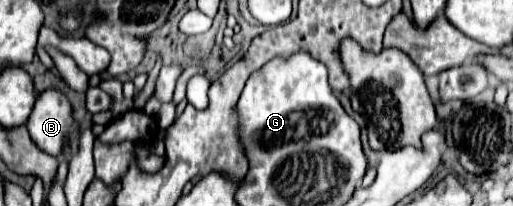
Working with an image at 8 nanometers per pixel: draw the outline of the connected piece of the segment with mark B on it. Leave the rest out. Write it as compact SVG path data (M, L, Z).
M55 89L43 91L37 97L37 105L27 121L27 129L33 143L53 157L59 157L65 145L71 145L81 131L67 97Z

